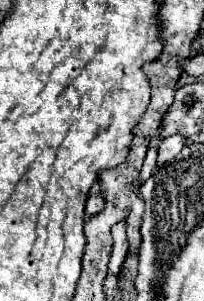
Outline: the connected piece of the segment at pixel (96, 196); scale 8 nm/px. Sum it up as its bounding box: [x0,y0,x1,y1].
[85,184,105,218]

